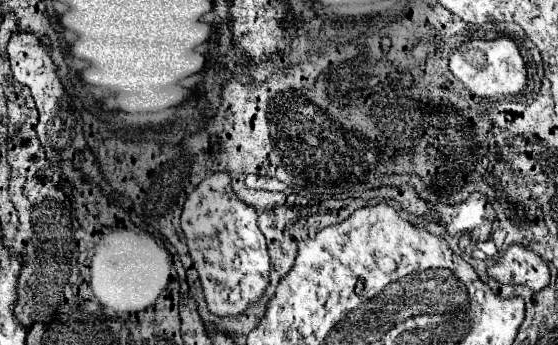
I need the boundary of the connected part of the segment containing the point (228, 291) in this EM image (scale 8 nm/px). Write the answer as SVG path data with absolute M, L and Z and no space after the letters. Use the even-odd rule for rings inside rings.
M225 172L205 178L185 200L181 228L203 286L207 308L215 316L239 316L255 304L269 286L269 254L265 236L257 228L253 206L243 204L231 190Z

